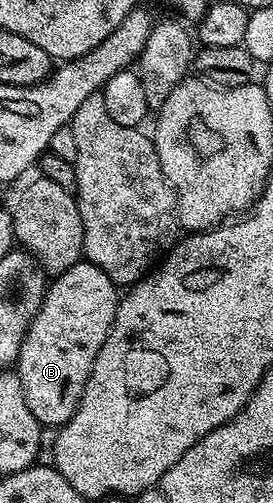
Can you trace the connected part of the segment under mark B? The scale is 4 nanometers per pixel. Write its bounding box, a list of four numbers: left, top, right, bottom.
[16,259,119,427]

